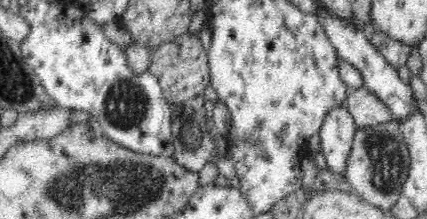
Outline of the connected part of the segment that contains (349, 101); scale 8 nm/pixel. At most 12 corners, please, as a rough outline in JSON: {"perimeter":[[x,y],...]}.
{"perimeter":[[366,87],[349,90],[345,105],[356,128],[393,120]]}

